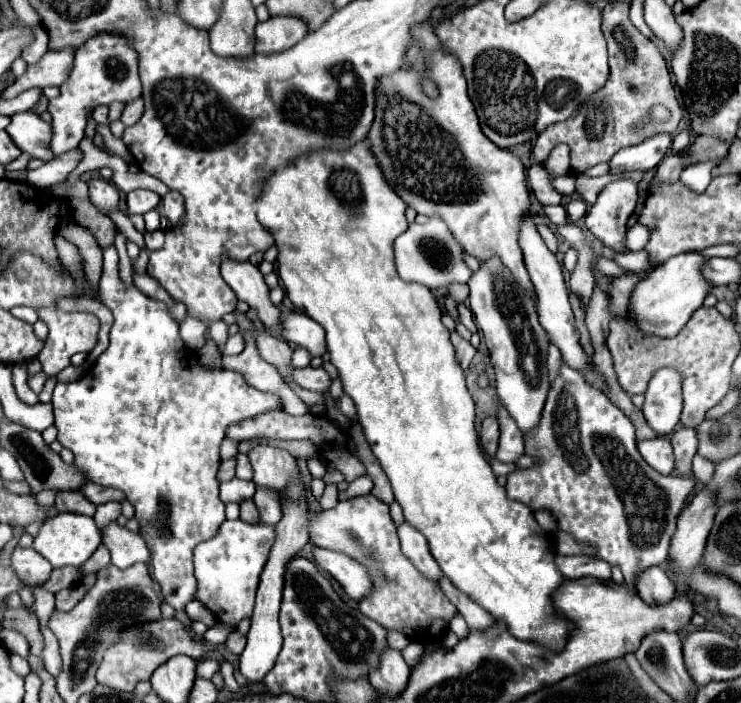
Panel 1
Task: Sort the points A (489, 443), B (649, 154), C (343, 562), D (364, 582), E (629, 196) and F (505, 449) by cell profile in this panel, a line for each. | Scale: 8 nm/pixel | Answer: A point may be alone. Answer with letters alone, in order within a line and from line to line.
A
B
C D
E
F

